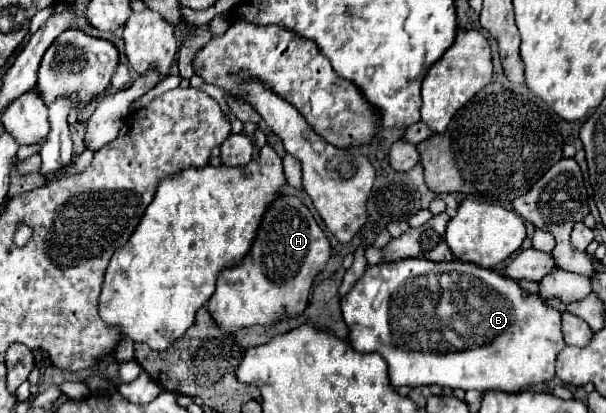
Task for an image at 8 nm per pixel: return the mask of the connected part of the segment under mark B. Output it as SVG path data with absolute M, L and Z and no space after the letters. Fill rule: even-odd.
M406 258L370 266L342 298L340 308L350 328L350 346L356 352L380 354L388 364L390 384L394 388L438 384L478 392L520 392L528 384L550 380L554 376L554 362L564 348L560 312L542 304L536 294L526 294L518 282L460 260L432 262Z

